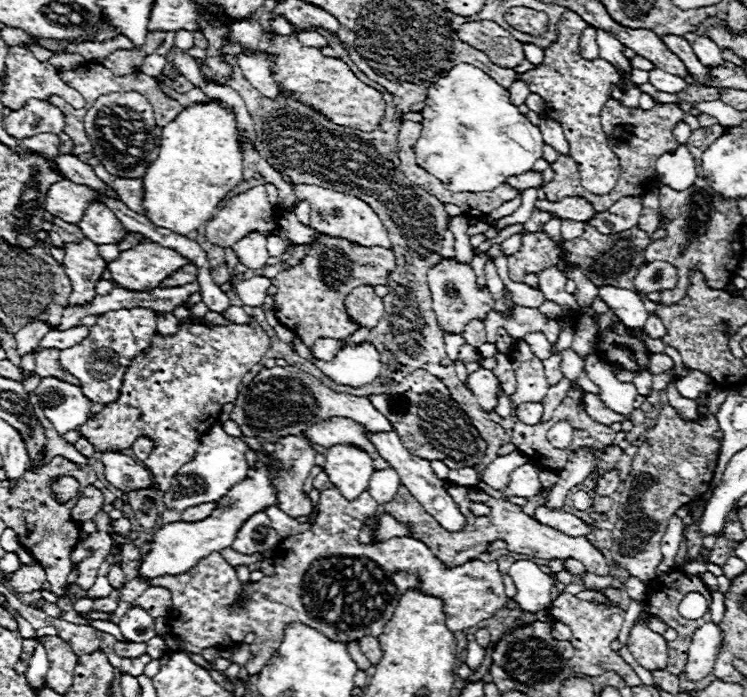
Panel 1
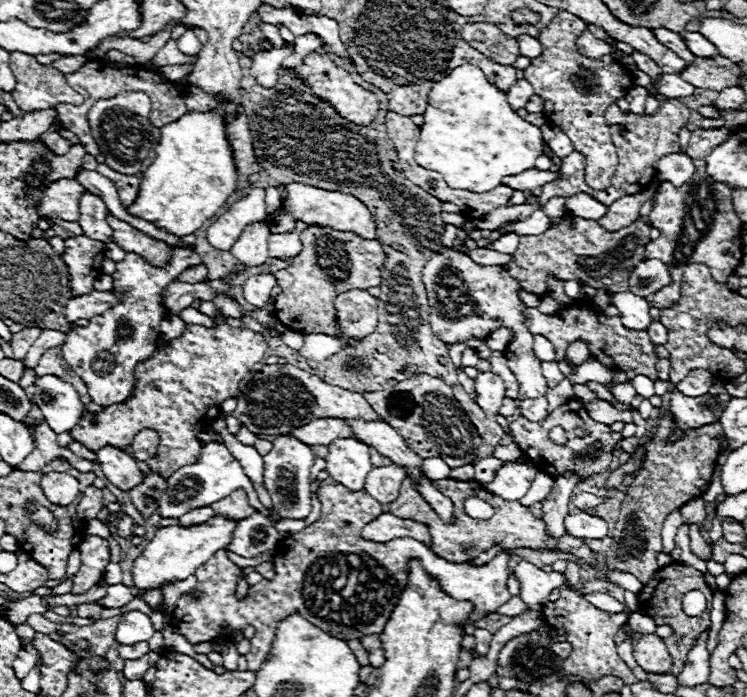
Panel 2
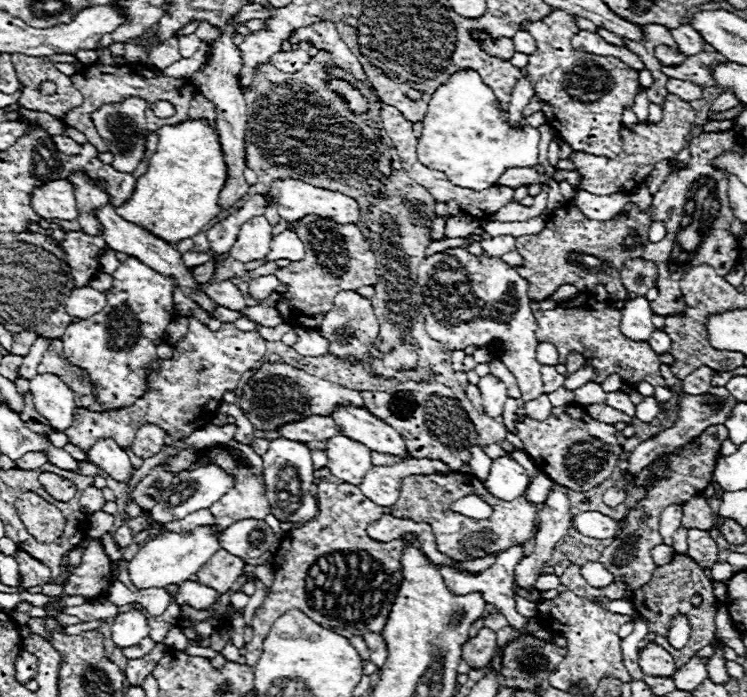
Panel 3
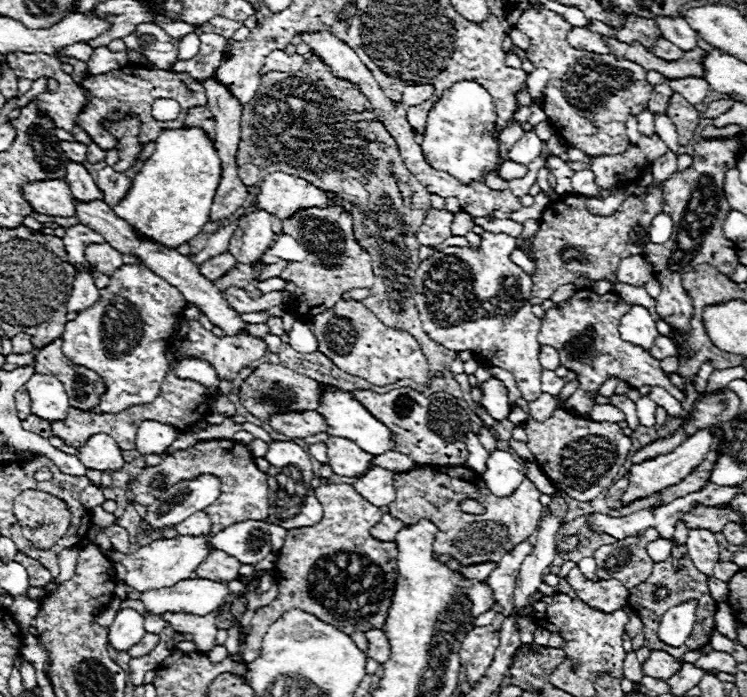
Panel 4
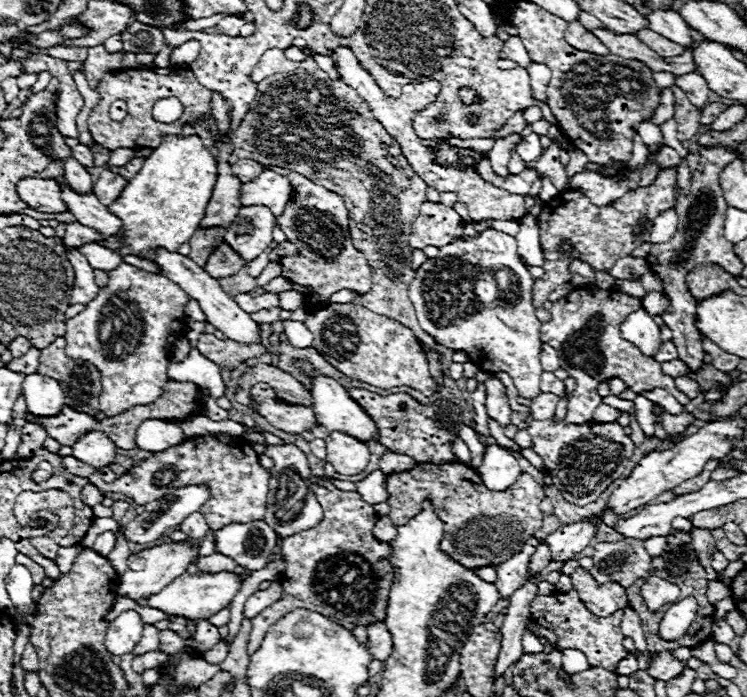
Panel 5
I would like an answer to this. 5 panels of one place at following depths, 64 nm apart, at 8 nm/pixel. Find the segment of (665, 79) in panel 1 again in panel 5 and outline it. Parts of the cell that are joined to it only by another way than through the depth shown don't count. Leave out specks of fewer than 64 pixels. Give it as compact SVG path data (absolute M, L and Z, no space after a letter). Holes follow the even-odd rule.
M690 72L688 76L680 76L680 78L676 80L676 86L680 86L680 88L688 94L688 100L690 100L692 104L696 104L698 108L704 106L704 104L708 104L710 88L708 88L706 80L704 80L700 74Z

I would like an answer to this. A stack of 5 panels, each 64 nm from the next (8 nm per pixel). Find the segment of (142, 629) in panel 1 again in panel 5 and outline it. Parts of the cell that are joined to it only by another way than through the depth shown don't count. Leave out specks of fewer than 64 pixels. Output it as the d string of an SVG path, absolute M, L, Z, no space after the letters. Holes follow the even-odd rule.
M126 610L108 624L106 648L114 656L130 654L140 642L144 622L136 610Z

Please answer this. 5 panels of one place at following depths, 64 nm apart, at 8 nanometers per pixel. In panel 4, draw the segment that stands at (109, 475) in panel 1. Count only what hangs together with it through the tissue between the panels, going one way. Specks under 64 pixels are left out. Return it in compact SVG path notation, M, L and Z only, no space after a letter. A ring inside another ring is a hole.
M94 434L78 448L78 458L94 470L118 470L124 464L118 444L108 434Z

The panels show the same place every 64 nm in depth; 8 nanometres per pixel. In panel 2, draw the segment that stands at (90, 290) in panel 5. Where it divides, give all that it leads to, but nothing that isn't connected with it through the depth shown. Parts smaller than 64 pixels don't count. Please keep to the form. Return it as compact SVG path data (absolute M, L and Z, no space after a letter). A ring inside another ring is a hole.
M92 290L88 296L72 296L66 304L66 318L70 324L74 324L80 318L94 318L100 312L108 310L118 298L112 296L112 292L98 292Z

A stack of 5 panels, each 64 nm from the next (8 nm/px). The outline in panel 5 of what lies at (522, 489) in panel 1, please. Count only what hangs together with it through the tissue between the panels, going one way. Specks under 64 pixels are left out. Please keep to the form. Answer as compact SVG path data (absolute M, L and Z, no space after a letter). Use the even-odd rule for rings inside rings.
M496 442L486 444L484 456L482 456L482 466L476 468L476 472L480 474L484 486L490 490L496 490L496 492L512 486L518 480L518 476L522 474L516 456L510 450L498 446Z

